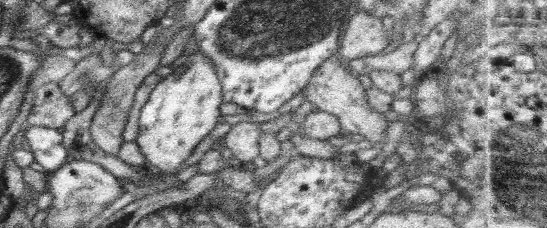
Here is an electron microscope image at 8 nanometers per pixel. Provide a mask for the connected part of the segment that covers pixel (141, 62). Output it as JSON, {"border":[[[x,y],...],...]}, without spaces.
{"border":[[[153,41],[146,46],[146,49],[141,54],[135,55],[133,62],[115,70],[114,74],[105,83],[104,96],[102,97],[100,107],[95,111],[94,118],[92,119],[90,134],[93,143],[110,156],[117,157],[124,142],[122,134],[128,122],[131,106],[135,102],[137,88],[146,76],[149,76],[160,66],[162,53],[157,52],[157,50],[151,50],[149,48],[151,43]]]}

